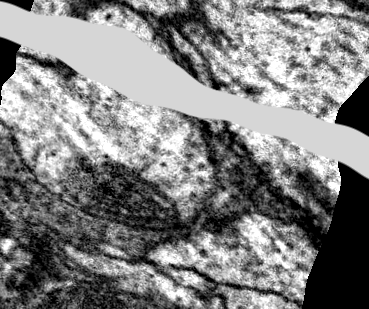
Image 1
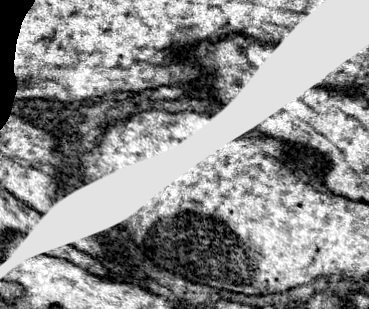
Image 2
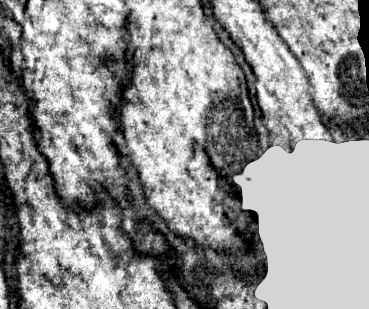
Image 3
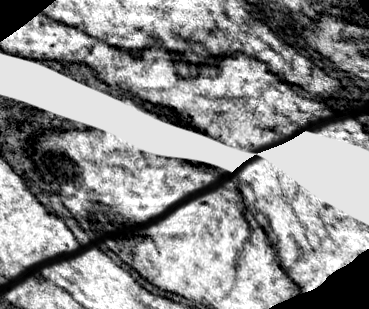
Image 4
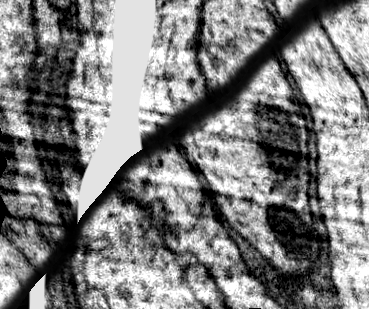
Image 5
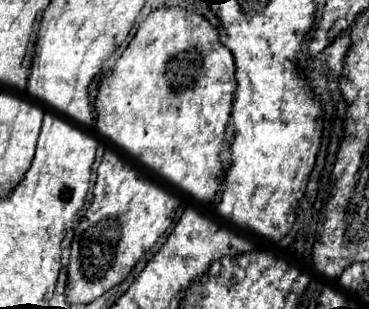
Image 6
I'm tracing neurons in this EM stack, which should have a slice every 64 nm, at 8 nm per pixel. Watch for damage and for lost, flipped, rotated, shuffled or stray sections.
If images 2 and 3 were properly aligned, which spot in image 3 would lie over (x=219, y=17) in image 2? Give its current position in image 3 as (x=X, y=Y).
(x=29, y=159)

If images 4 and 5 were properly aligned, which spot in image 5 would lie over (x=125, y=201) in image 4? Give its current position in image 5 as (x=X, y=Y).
(x=246, y=156)

